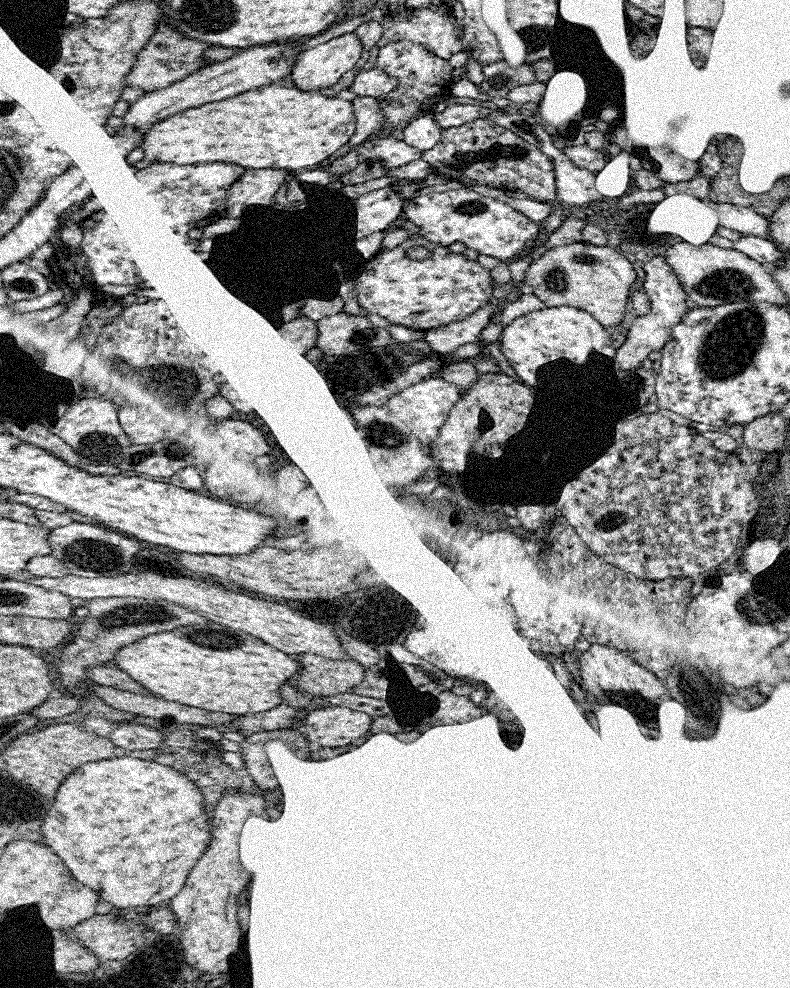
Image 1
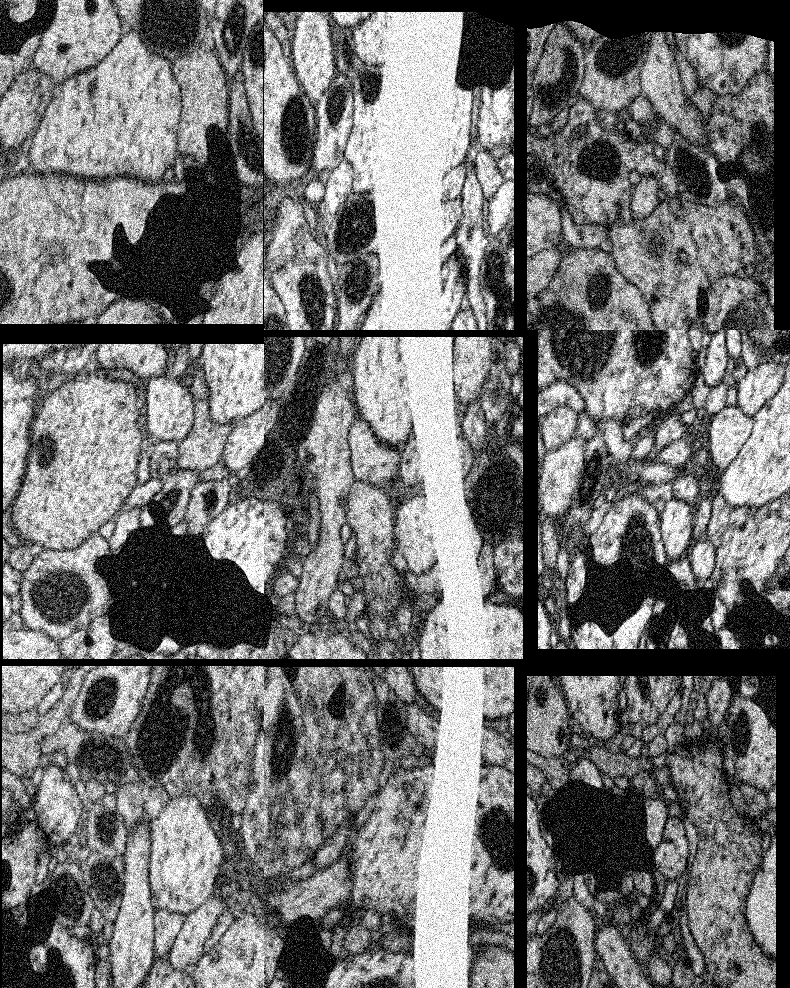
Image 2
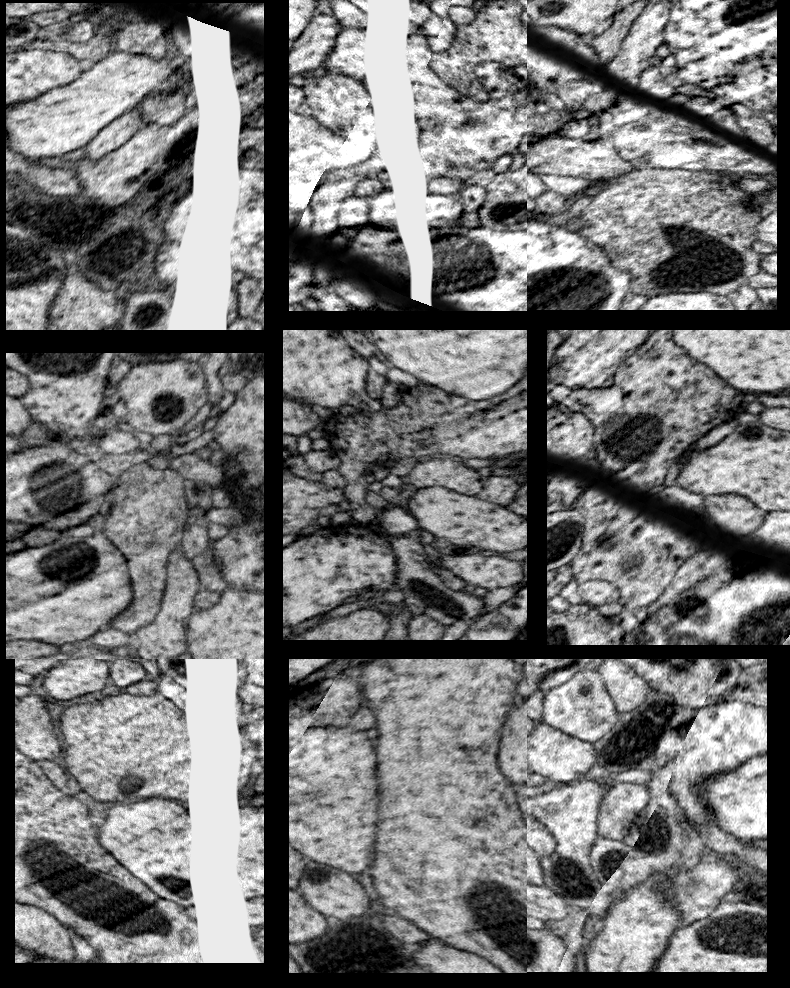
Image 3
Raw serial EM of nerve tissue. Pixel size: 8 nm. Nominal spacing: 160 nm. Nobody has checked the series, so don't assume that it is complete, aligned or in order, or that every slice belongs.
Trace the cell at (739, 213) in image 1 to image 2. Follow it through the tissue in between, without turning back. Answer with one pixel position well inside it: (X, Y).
(563, 962)

